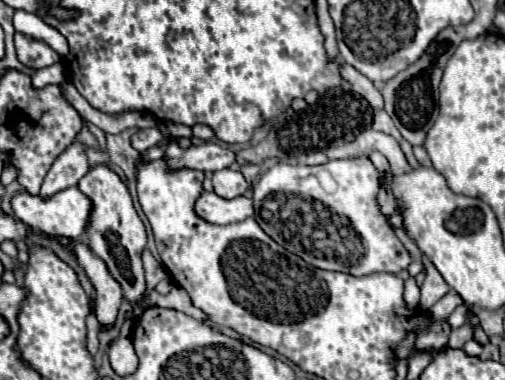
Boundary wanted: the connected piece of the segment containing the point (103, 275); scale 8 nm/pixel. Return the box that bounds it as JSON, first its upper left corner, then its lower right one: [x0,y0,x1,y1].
[76,244,122,330]

